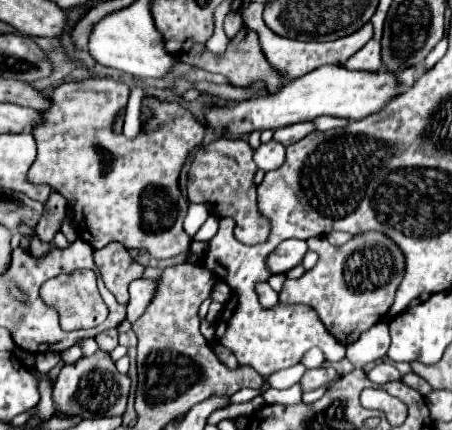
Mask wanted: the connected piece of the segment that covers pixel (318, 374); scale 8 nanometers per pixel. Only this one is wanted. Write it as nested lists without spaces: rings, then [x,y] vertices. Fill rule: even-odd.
[[[323,366],[323,368],[317,368],[317,370],[305,372],[303,378],[299,380],[301,390],[303,390],[303,392],[311,392],[311,390],[315,390],[315,388],[319,388],[319,386],[331,382],[331,380],[335,378],[335,374],[337,374],[337,372],[335,372],[333,366]]]

